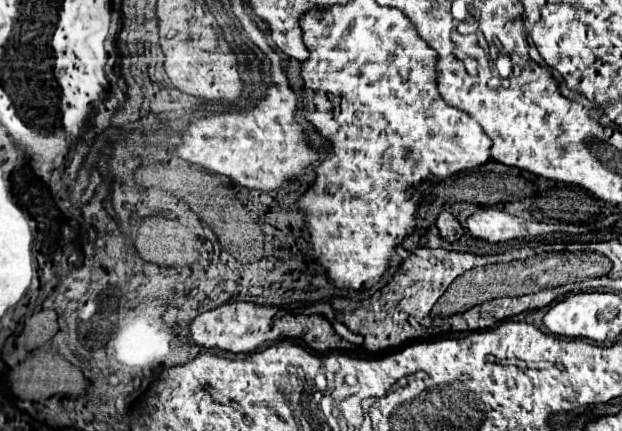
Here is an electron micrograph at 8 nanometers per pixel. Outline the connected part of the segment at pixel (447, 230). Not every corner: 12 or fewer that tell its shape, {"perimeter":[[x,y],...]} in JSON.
{"perimeter":[[441,212],[437,228],[443,240],[457,242],[463,228],[455,216]]}

